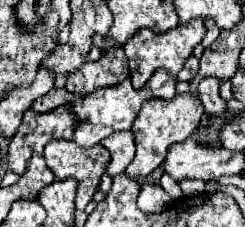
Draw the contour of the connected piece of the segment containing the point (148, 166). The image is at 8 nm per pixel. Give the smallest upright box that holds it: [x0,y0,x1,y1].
[126,93,204,179]

